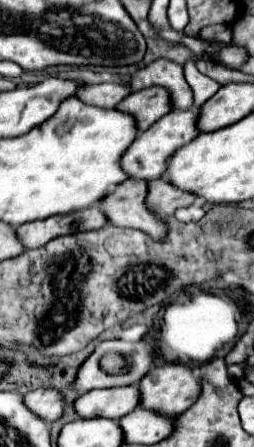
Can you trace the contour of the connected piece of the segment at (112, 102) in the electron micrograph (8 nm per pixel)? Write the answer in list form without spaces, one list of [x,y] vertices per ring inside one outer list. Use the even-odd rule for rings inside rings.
[[[101,83],[101,85],[81,87],[77,91],[77,97],[83,103],[111,109],[111,107],[117,107],[117,103],[121,103],[121,99],[125,99],[131,93],[133,93],[133,89],[129,85],[123,85],[123,83]]]

